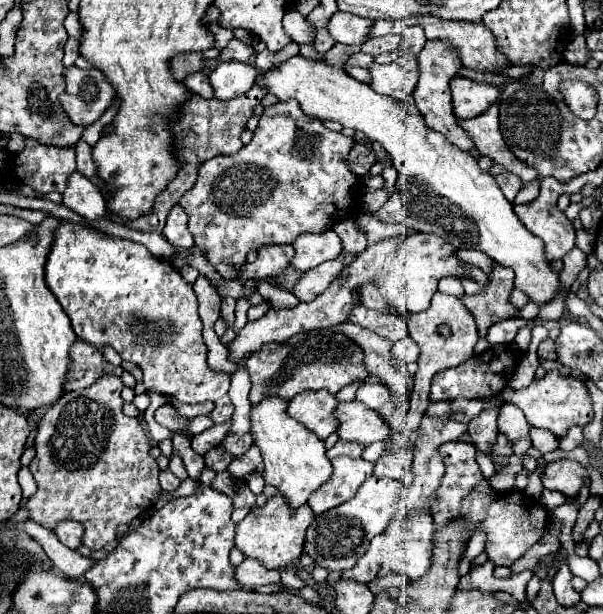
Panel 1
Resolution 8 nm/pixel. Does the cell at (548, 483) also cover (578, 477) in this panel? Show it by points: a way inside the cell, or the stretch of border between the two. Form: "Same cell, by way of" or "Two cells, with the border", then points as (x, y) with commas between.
Same cell, by way of (563, 477)

